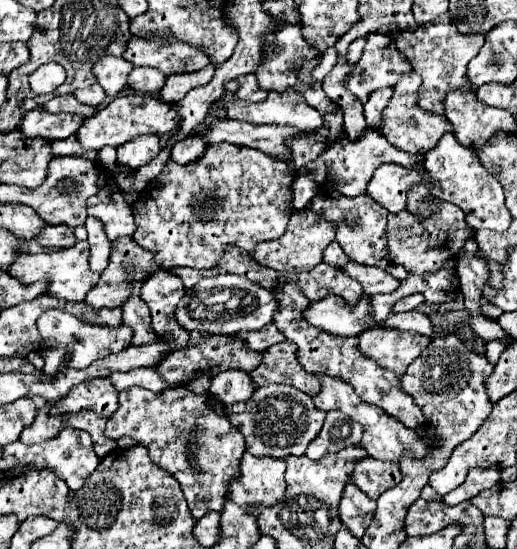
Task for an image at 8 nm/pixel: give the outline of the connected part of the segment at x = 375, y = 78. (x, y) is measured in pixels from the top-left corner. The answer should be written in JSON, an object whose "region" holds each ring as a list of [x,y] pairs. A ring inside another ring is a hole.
{"region":[[[372,32],[366,36],[366,40],[364,54],[348,80],[348,90],[362,104],[372,90],[396,86],[404,74],[412,72],[408,60],[402,54],[398,56],[398,48],[390,34]]]}

